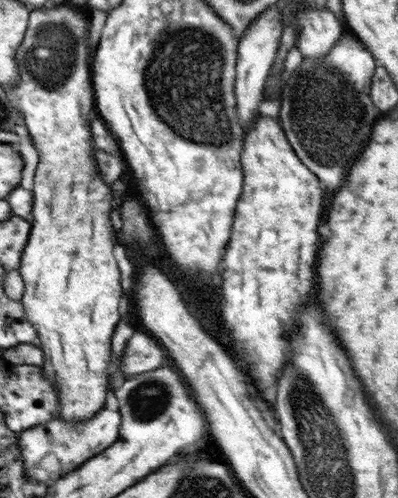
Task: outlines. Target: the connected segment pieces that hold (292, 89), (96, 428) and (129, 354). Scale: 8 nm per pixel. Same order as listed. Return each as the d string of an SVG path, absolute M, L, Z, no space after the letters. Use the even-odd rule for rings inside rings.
M345 29L324 59L304 58L296 70L285 70L282 76L278 116L281 128L302 164L305 164L330 190L340 188L344 184L346 172L352 166L350 162L356 162L356 158L364 150L364 144L370 140L370 132L378 116L378 110L370 100L371 82L377 65L378 62L362 41Z
M103 408L84 422L66 422L58 418L20 431L17 444L24 454L25 472L38 482L58 480L112 446L119 438L120 425L119 411Z
M133 332L127 346L124 363L126 378L141 375L143 372L156 370L164 363L169 352L165 350L161 342L148 333Z

